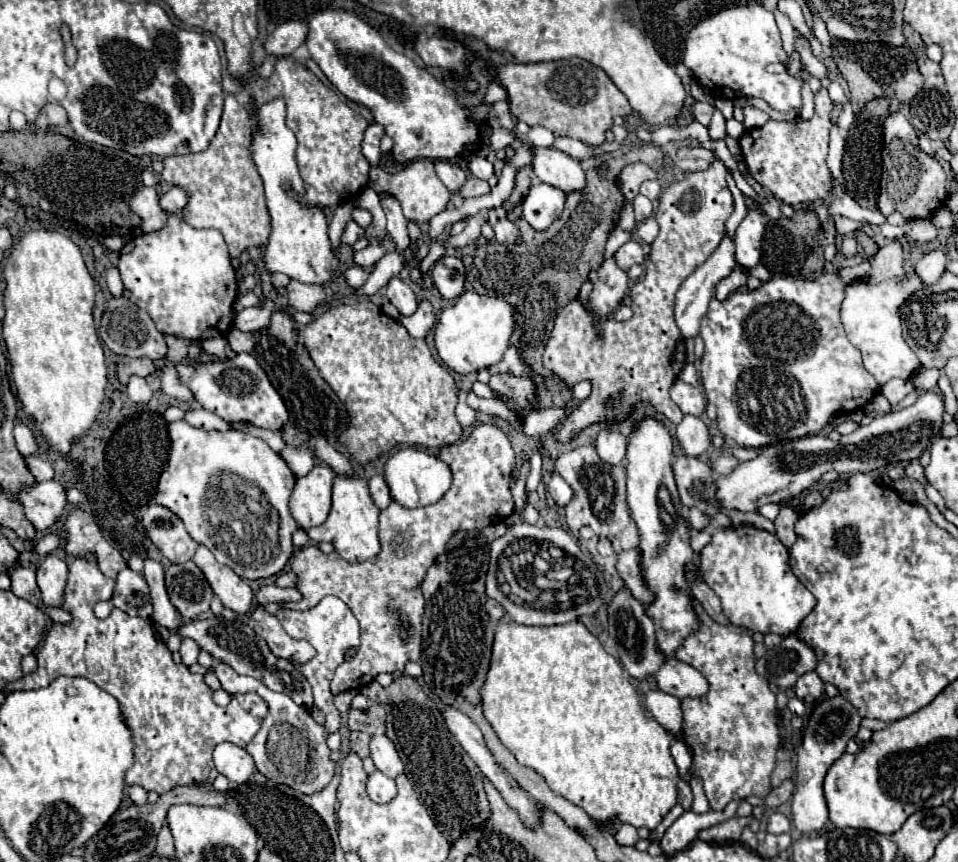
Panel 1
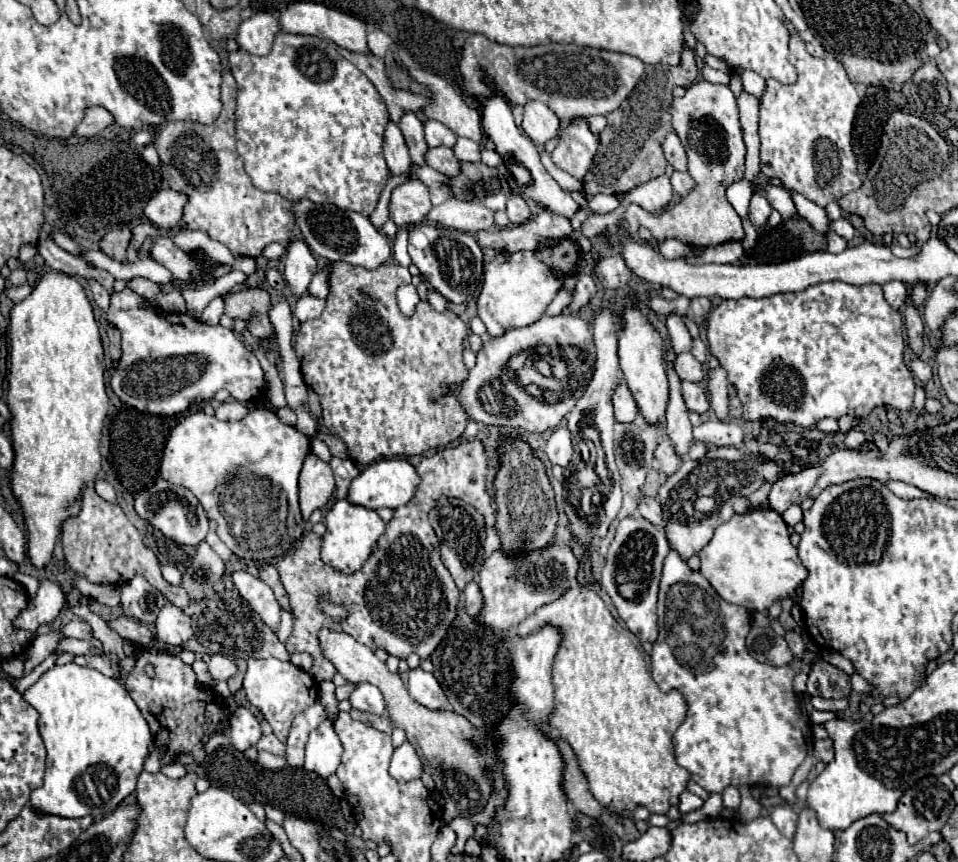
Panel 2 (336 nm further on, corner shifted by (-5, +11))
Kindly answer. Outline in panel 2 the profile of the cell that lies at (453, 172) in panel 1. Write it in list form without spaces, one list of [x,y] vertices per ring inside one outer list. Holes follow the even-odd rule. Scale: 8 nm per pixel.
[[[427,120],[425,122],[425,142],[427,146],[447,146],[451,148],[455,144],[455,134],[443,126],[441,122],[437,120]]]

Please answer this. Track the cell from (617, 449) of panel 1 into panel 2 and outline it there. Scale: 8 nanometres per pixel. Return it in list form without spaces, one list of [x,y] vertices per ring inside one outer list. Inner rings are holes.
[[[621,382],[613,394],[613,408],[615,408],[615,418],[619,422],[633,422],[639,414],[635,398],[625,382]]]

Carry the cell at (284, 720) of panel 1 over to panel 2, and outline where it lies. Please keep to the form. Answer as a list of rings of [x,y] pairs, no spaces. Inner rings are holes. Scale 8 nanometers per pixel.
[[[251,658],[247,662],[243,690],[247,694],[247,700],[263,712],[265,720],[271,724],[273,732],[279,736],[281,742],[287,740],[293,718],[317,702],[317,682],[305,670],[277,658]]]

